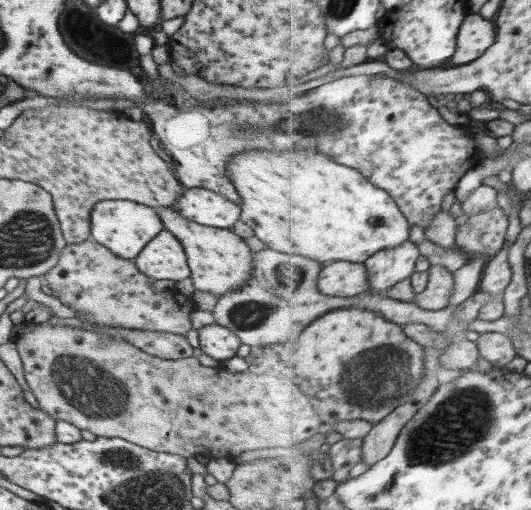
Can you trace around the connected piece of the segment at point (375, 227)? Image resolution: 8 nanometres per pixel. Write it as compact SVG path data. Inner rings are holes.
M318 149L242 151L229 160L227 172L241 200L239 219L254 230L258 240L276 252L298 252L324 266L338 261L362 264L378 251L400 246L410 236L411 222L386 189L375 185L359 170L334 162Z

